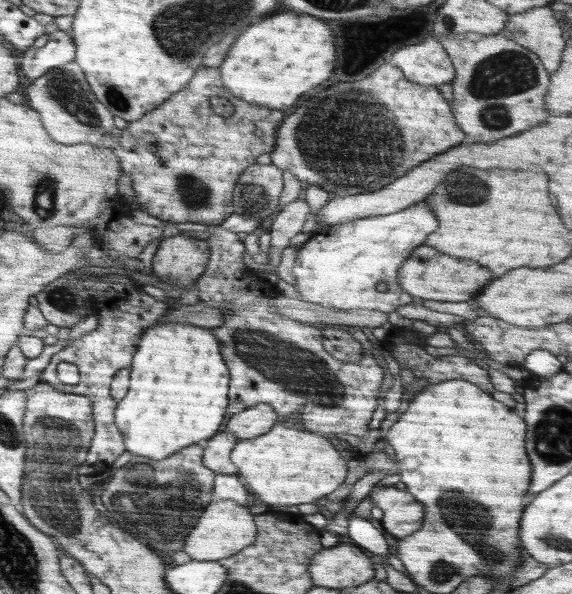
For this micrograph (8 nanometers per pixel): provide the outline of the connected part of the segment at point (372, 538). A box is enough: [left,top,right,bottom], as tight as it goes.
[347,514,410,578]

